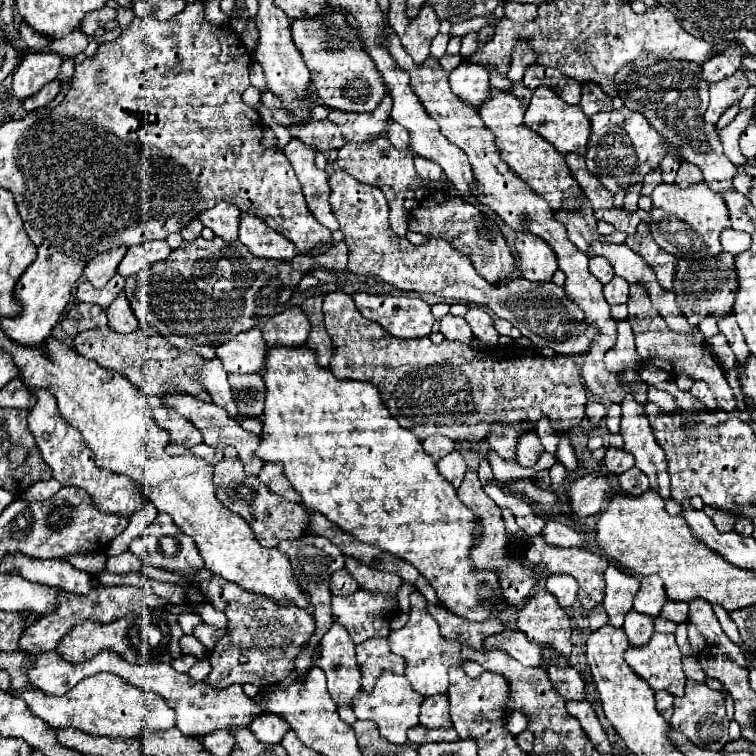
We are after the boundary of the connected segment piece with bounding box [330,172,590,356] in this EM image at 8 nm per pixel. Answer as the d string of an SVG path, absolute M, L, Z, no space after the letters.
M336 172L330 176L330 186L332 186L332 194L330 194L330 204L332 204L332 212L336 216L336 220L340 222L340 230L346 236L346 244L348 244L348 270L354 274L364 274L364 276L378 276L380 280L392 284L398 290L404 292L426 292L426 294L436 294L442 298L452 298L456 302L470 302L470 304L482 304L488 306L498 318L506 318L508 322L512 322L522 336L530 338L534 346L550 346L556 354L562 356L580 356L584 352L578 352L578 348L584 348L590 344L590 330L586 330L586 326L582 326L582 310L578 310L578 306L574 306L574 302L570 302L564 294L564 288L558 288L554 282L530 282L524 278L516 278L510 282L502 282L502 284L490 284L486 282L472 266L470 258L466 258L466 254L460 254L458 250L454 250L450 246L450 242L442 240L442 238L428 238L426 244L412 244L406 238L398 238L390 224L388 224L388 206L386 206L386 198L384 194L374 188L374 186L366 186L360 184L356 178L352 178L346 172Z

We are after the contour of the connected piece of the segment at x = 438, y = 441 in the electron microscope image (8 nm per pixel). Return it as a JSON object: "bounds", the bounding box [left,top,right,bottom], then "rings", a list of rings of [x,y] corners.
{"bounds":[422,436,454,460],"rings":[[[430,436],[430,438],[424,440],[422,446],[424,446],[424,452],[428,456],[432,456],[434,460],[440,460],[440,458],[444,458],[446,454],[450,454],[454,450],[454,442],[444,438],[444,436]]]}

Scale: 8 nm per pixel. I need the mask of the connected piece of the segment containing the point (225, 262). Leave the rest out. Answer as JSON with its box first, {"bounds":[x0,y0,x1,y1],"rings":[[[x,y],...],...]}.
{"bounds":[124,238,346,360],"rings":[[[198,238],[194,242],[184,242],[178,250],[166,258],[166,262],[158,262],[150,266],[150,270],[144,270],[136,276],[130,276],[126,280],[124,292],[126,298],[140,318],[140,322],[148,322],[154,330],[158,330],[160,336],[170,338],[172,346],[178,346],[180,352],[192,352],[198,354],[206,360],[216,358],[216,352],[210,352],[218,348],[224,340],[226,334],[240,334],[250,328],[254,328],[262,318],[274,316],[282,304],[286,304],[298,286],[298,282],[304,278],[304,274],[312,268],[324,268],[324,270],[344,270],[346,268],[346,250],[342,246],[332,246],[320,256],[296,256],[290,262],[262,262],[262,258],[254,258],[242,242],[222,242],[222,238],[214,240],[204,240]]]}

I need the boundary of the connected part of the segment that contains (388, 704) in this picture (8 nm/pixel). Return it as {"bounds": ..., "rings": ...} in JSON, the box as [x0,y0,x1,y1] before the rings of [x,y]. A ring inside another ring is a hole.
{"bounds":[352,674,424,744],"rings":[[[382,674],[382,678],[378,678],[374,692],[358,692],[358,698],[354,698],[352,708],[356,718],[360,720],[372,720],[378,724],[380,734],[392,742],[392,744],[406,744],[406,730],[418,726],[418,714],[420,714],[420,706],[422,706],[424,698],[416,694],[416,690],[410,686],[410,682],[404,676],[398,674]]]}

